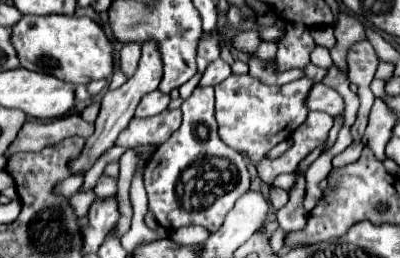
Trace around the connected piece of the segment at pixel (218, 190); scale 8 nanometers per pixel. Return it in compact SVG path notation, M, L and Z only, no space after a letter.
M197 87L191 97L183 101L181 127L157 147L145 171L149 211L169 233L189 225L201 225L209 233L217 231L229 207L249 191L251 177L243 155L227 147L217 135L213 101L213 87Z

